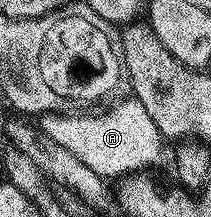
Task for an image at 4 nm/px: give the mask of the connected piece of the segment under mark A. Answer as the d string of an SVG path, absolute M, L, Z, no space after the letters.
M127 96L124 102L109 107L104 114L59 115L52 112L42 115L41 130L49 136L49 140L57 140L61 148L69 148L81 164L93 168L93 172L108 180L150 171L165 145L157 124L153 124L149 112L145 112L143 105L133 96Z

